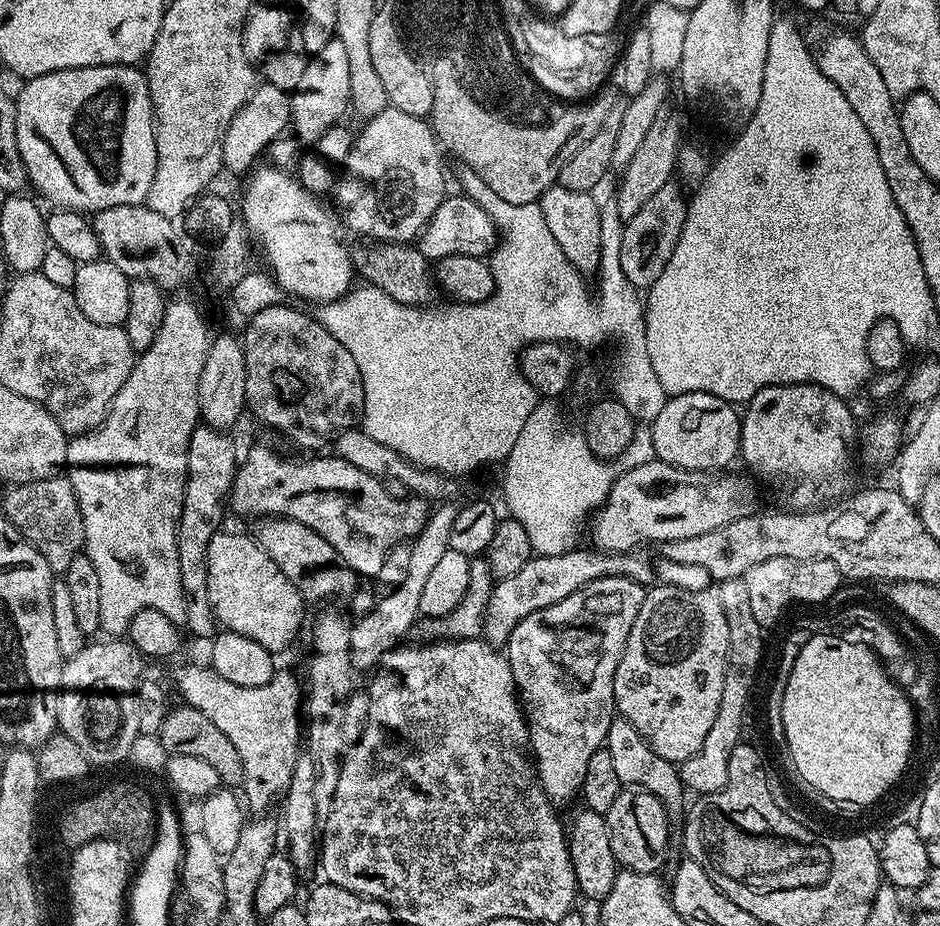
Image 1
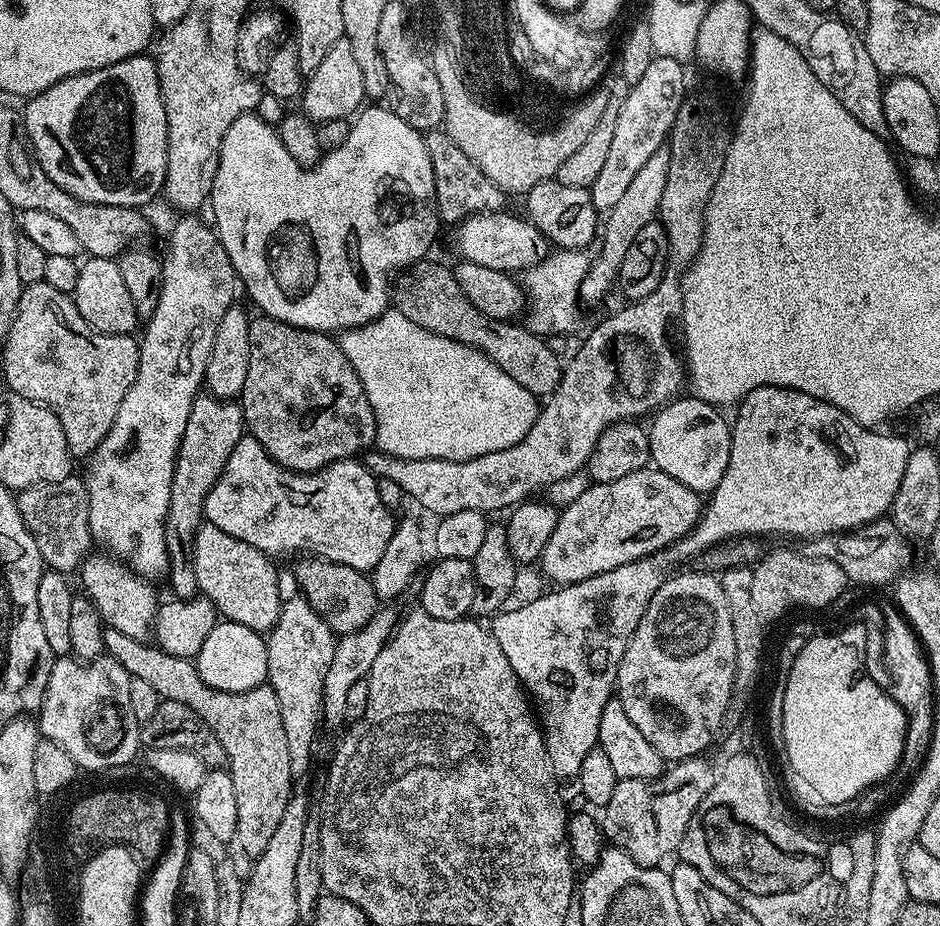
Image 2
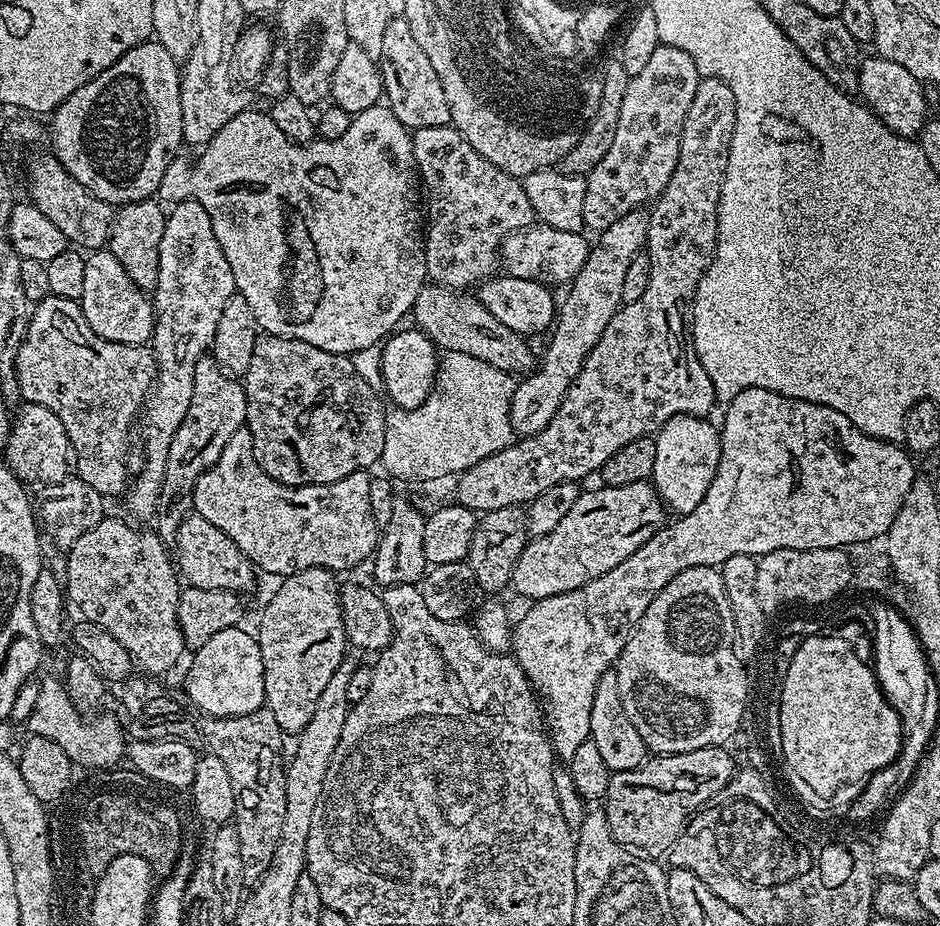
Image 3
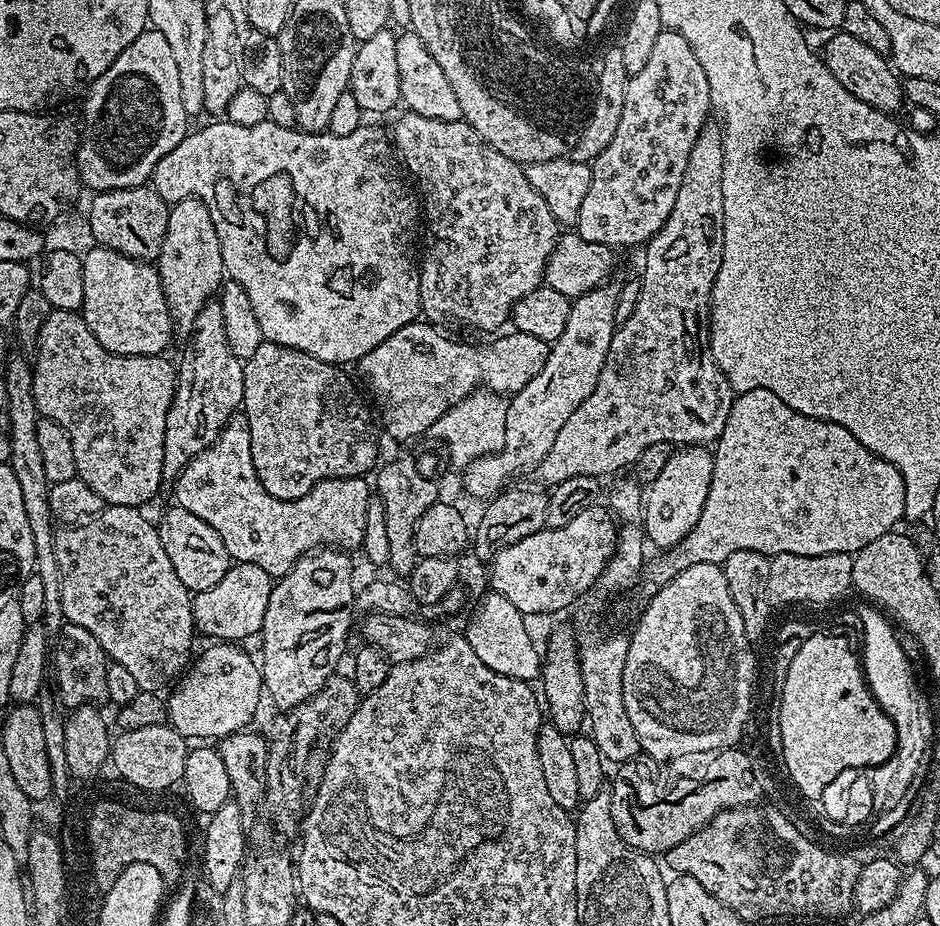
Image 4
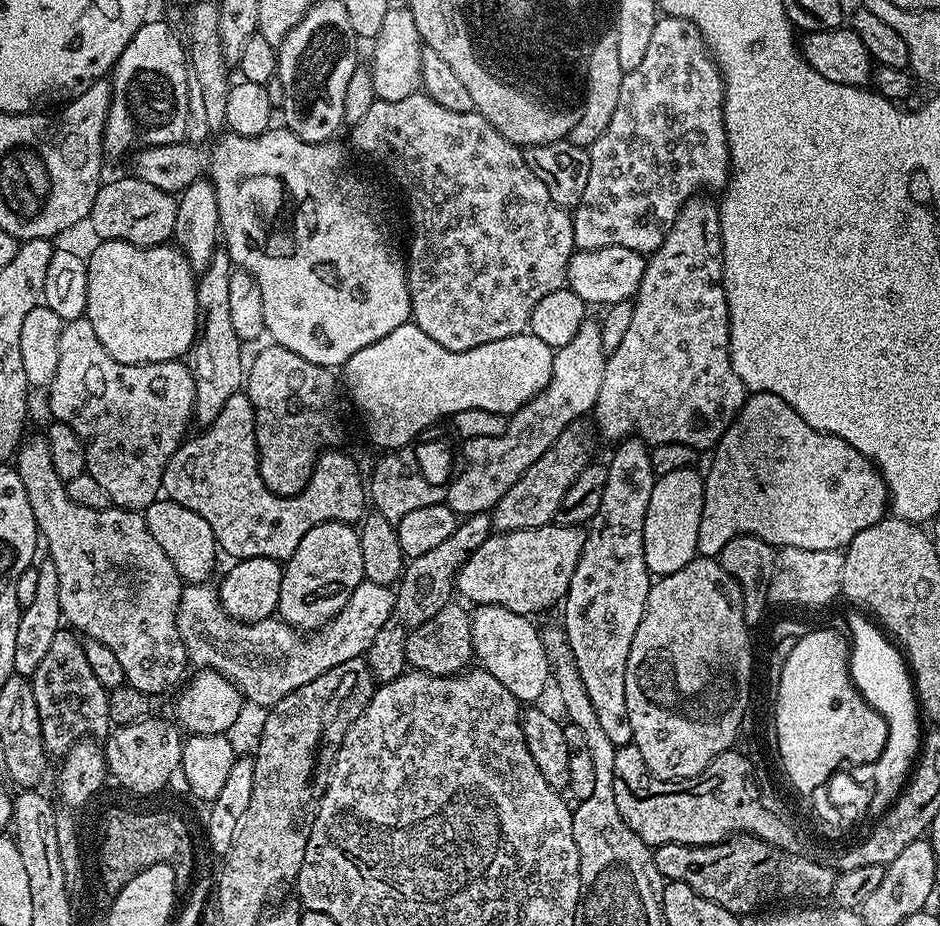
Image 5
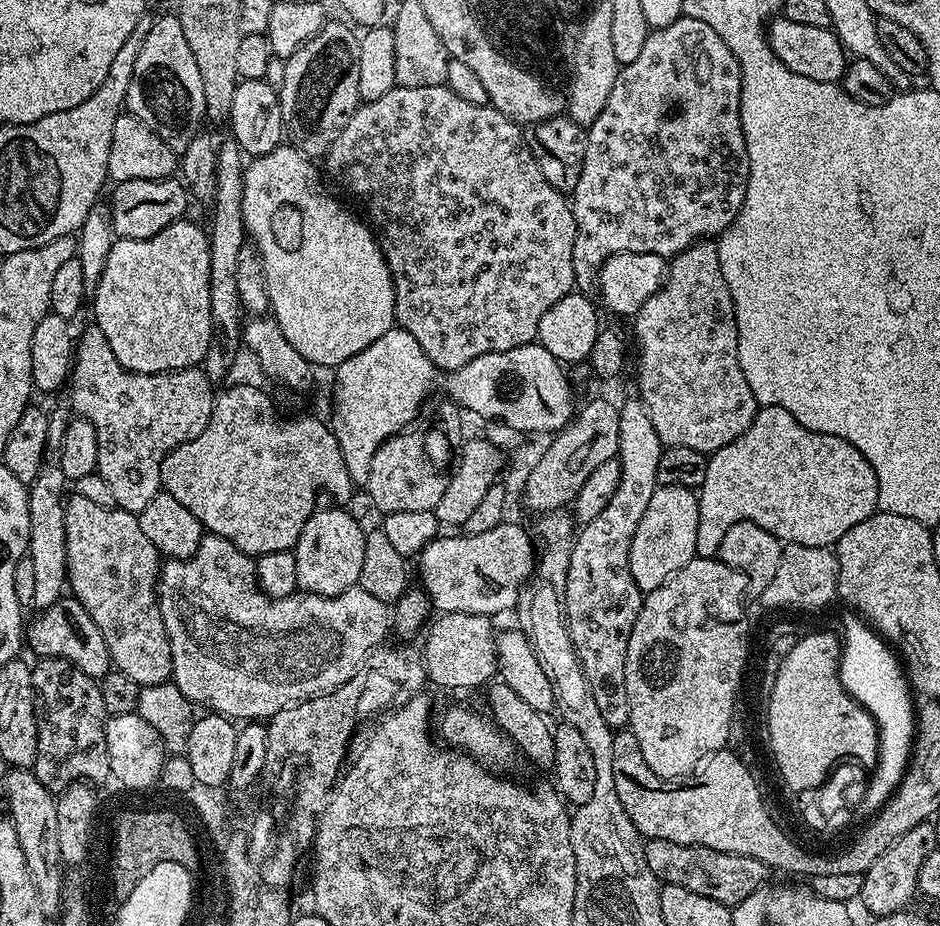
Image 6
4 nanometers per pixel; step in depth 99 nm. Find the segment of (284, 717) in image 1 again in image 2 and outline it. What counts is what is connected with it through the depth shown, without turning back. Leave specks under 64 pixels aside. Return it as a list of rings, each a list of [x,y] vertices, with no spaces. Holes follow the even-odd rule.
[[[110,627],[104,630],[104,652],[113,656],[134,680],[150,682],[161,700],[177,700],[190,706],[190,710],[218,734],[218,742],[222,742],[222,750],[226,750],[226,771],[234,778],[234,795],[238,802],[235,847],[240,847],[249,858],[260,856],[274,830],[278,830],[286,802],[294,791],[290,750],[286,750],[282,713],[278,710],[273,688],[261,686],[240,693],[219,692],[202,680],[192,660],[166,654],[161,648]]]

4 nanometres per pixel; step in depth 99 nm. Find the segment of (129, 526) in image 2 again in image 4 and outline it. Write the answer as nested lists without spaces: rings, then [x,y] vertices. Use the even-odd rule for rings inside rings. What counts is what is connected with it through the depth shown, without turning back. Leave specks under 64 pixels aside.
[[[195,196],[175,201],[168,209],[168,229],[162,242],[158,271],[175,331],[191,333],[198,310],[219,293],[220,285],[226,279],[214,218],[210,218],[210,210],[206,210],[204,203]]]

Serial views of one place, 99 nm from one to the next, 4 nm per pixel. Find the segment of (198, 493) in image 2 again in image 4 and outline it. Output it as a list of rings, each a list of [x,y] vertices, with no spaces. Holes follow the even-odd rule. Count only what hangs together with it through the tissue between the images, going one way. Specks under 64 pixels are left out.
[[[219,299],[207,300],[187,337],[188,349],[178,360],[176,393],[166,414],[166,442],[162,454],[162,478],[174,482],[195,456],[219,438],[228,420],[244,403],[244,361],[230,350],[226,326],[222,326]]]

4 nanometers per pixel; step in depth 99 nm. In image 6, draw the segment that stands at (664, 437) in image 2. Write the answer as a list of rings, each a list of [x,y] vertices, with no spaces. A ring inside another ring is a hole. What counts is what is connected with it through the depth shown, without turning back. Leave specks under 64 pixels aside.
[[[661,484],[654,490],[654,498],[646,506],[646,514],[638,522],[638,530],[634,530],[634,538],[630,542],[630,574],[634,574],[634,582],[641,593],[647,594],[658,590],[677,572],[682,570],[691,560],[697,559],[696,543],[698,542],[698,522],[700,521],[700,497],[691,487],[686,485]]]

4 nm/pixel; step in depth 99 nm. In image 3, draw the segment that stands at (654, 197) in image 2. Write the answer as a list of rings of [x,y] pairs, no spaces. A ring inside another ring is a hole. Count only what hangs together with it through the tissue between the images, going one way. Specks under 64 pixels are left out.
[[[637,210],[618,218],[614,226],[599,233],[597,240],[600,241],[589,247],[582,270],[567,285],[568,293],[564,300],[562,296],[556,322],[550,332],[552,341],[544,352],[544,358],[542,354],[538,370],[525,375],[514,390],[510,416],[512,430],[517,437],[536,436],[554,418],[558,406],[562,406],[562,398],[566,398],[574,378],[578,378],[590,350],[594,350],[598,338],[602,338],[602,330],[610,326],[610,318],[614,318],[621,308],[626,270],[645,251],[648,242],[648,212]]]

